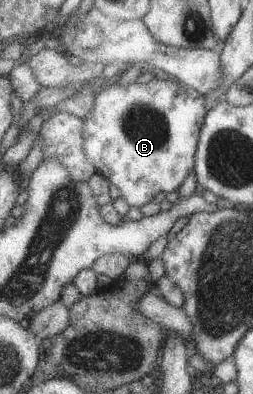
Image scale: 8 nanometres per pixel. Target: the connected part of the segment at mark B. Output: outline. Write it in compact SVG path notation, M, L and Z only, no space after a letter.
M153 78L149 83L109 82L96 95L94 108L83 119L85 154L111 184L116 186L129 206L143 207L159 192L178 191L184 178L195 167L196 144L204 124L204 98L191 87L174 81Z

